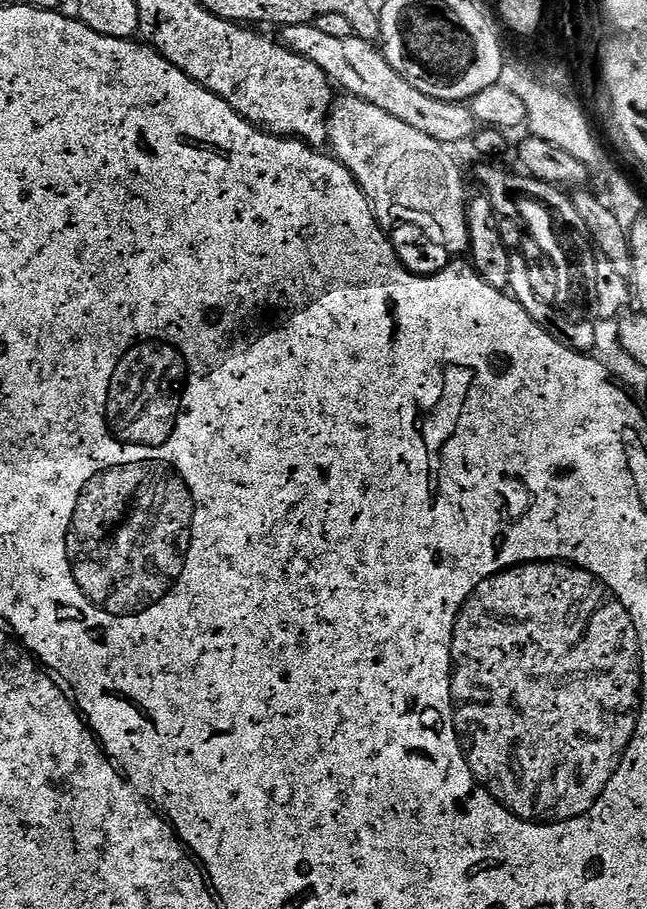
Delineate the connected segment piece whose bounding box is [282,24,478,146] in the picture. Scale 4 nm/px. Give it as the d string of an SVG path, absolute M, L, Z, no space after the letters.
M299 24L283 29L282 36L284 47L317 64L328 75L329 81L337 85L340 83L344 87L343 91L347 95L357 96L373 104L378 110L384 110L386 114L406 122L406 126L422 130L422 134L430 134L430 138L434 138L440 144L453 146L452 144L460 144L463 140L464 143L471 141L477 131L478 124L467 107L447 104L444 100L434 100L414 90L410 82L406 82L392 69L379 47L356 35L330 38L312 24Z

